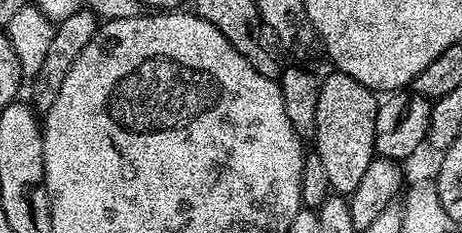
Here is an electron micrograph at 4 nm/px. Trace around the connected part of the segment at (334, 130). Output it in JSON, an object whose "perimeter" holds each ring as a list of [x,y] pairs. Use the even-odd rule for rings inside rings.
{"perimeter":[[[339,72],[331,73],[323,75],[320,82],[314,152],[318,156],[318,160],[322,160],[329,187],[341,196],[350,196],[354,192],[354,188],[358,188],[358,184],[362,184],[362,176],[366,172],[366,168],[370,168],[372,159],[377,157],[376,117],[380,102],[377,95],[370,88],[358,84],[358,80],[354,80],[354,76],[346,76]]]}

